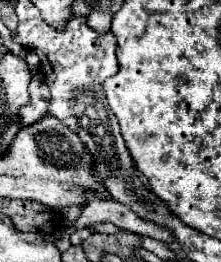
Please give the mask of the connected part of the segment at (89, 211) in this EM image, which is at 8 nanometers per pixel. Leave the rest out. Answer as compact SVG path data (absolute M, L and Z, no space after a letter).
M85 190L85 206L75 224L77 224L77 228L85 228L85 226L93 226L97 222L113 222L115 226L135 232L135 234L151 236L151 238L163 240L163 242L175 242L167 228L161 228L153 222L145 222L137 214L133 214L133 210L125 208L123 204L101 198L93 190Z

